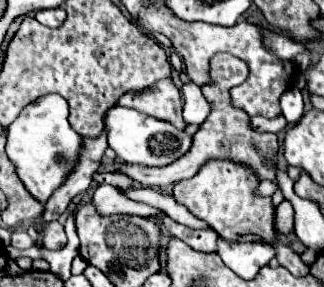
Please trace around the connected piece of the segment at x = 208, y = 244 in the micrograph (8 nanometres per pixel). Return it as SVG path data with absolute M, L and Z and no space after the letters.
M160 215L160 217L156 217L176 239L180 239L180 241L184 241L186 245L190 245L192 249L196 249L196 251L202 251L202 253L216 253L216 239L218 239L218 235L212 231L212 229L198 229L198 231L194 231L194 229L188 229L188 227L184 227L184 225L180 225L180 223L176 223L176 221L172 221L168 215Z

